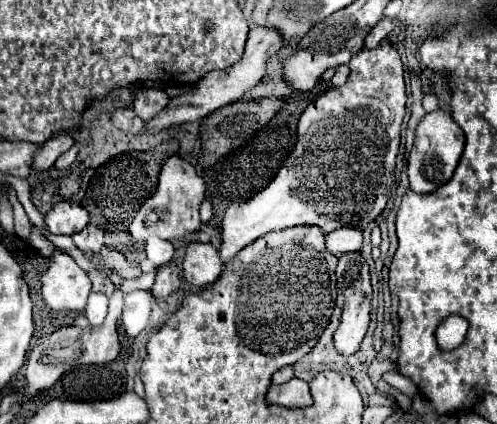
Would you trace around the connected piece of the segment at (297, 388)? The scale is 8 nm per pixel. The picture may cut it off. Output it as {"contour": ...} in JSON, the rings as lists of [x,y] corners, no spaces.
{"contour":[[[293,378],[283,386],[271,386],[267,392],[267,402],[287,408],[307,408],[313,404],[313,398],[309,392],[309,384]]]}

